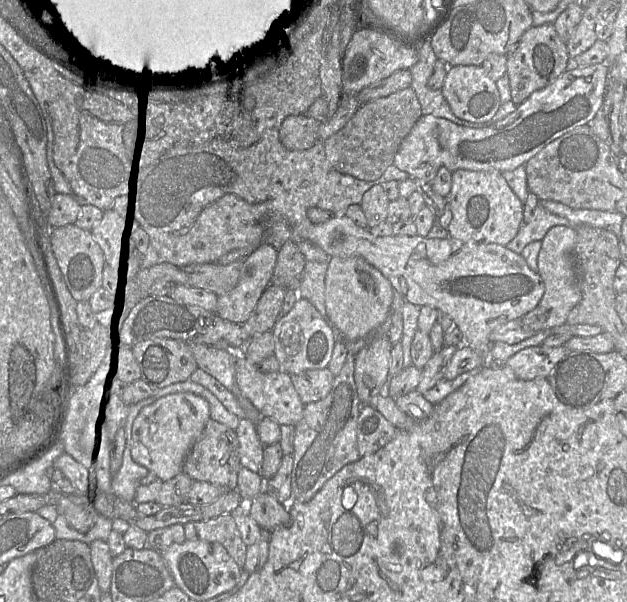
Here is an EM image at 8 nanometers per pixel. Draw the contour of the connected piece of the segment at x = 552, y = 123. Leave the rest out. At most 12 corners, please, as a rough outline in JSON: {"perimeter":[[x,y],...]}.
{"perimeter":[[608,66],[569,68],[494,125],[422,115],[394,165],[512,171],[601,109]]}

